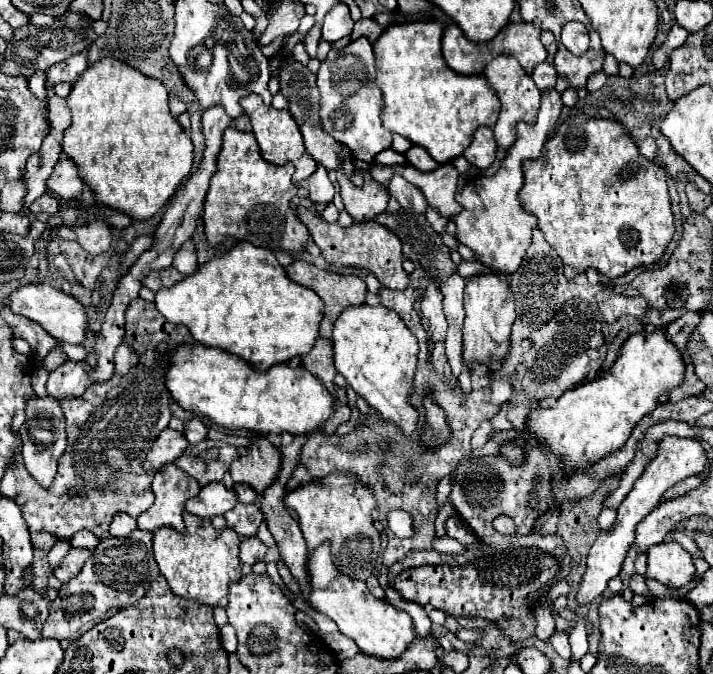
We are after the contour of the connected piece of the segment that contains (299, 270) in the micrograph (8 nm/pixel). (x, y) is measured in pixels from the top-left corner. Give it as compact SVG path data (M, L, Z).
M293 260L285 268L287 276L319 294L319 298L325 302L325 316L321 320L321 336L329 338L333 330L333 322L345 310L353 304L363 304L367 286L359 276L343 276L337 272L319 270L315 264L309 264L305 260Z

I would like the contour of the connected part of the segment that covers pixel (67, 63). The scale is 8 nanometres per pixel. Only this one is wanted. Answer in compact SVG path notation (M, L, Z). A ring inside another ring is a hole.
M89 48L83 50L83 54L73 54L71 58L51 66L51 70L47 72L47 80L51 84L57 84L57 82L75 82L77 76L87 68L87 54L89 54Z

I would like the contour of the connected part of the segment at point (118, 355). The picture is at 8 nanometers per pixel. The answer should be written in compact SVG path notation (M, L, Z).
M123 340L115 350L115 374L127 374L139 360L139 354Z

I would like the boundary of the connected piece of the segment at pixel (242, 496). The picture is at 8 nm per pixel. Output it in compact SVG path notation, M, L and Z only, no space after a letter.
M237 484L235 486L237 488L237 498L239 498L239 502L243 502L243 504L257 504L259 502L259 494L255 494L255 490L251 490L251 486L247 486L247 484Z

